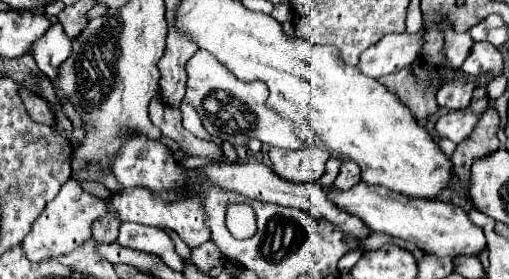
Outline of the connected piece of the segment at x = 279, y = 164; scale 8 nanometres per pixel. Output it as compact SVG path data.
M313 143L307 149L299 151L285 151L285 149L271 149L269 157L273 161L273 169L287 181L295 183L315 183L325 173L325 163L329 153Z

